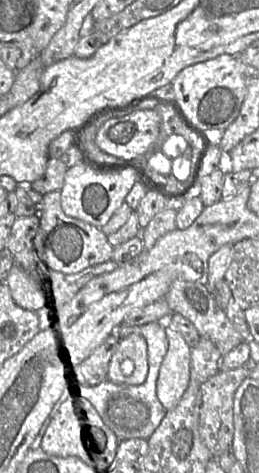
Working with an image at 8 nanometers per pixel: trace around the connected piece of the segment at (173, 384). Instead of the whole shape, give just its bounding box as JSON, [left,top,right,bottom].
[156,316,191,411]

